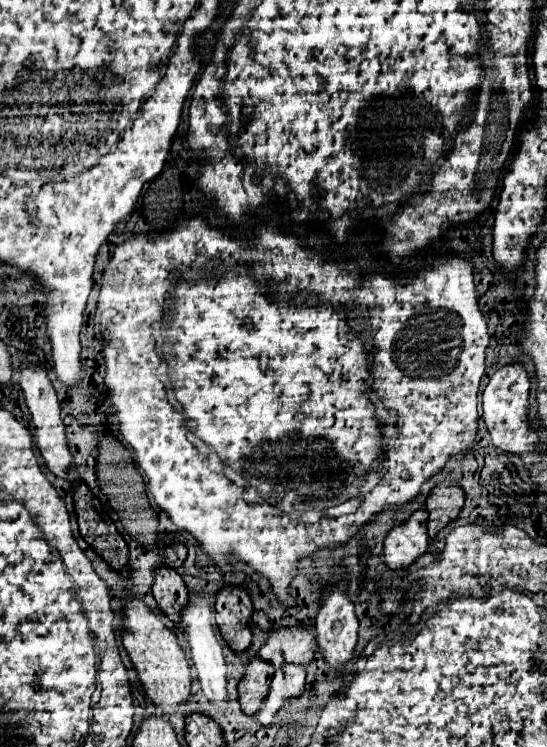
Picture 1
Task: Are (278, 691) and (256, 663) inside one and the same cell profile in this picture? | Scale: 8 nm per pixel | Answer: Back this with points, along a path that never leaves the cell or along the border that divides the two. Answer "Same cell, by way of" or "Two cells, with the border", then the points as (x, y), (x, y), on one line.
Two cells, with the border (254, 716), (261, 707), (261, 702), (265, 698), (266, 693), (269, 693), (270, 681), (272, 681), (277, 668)

